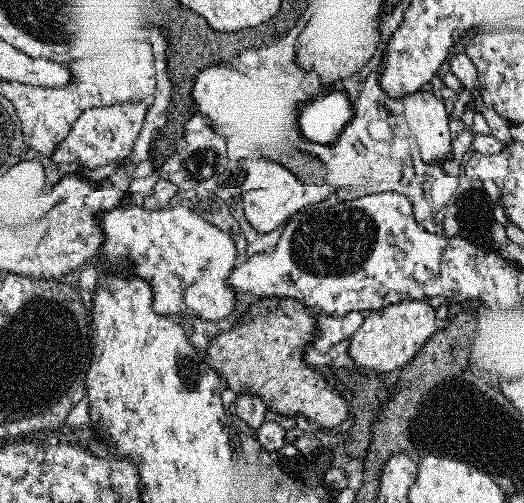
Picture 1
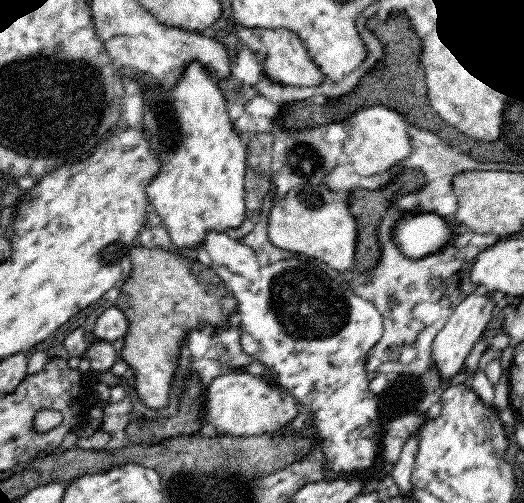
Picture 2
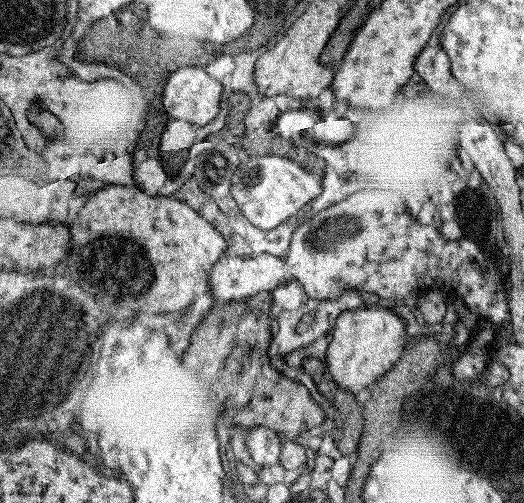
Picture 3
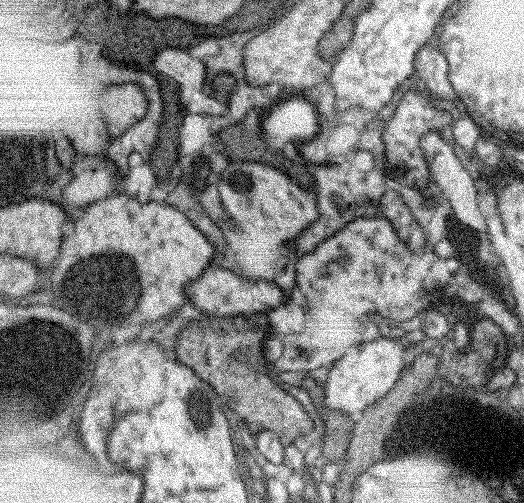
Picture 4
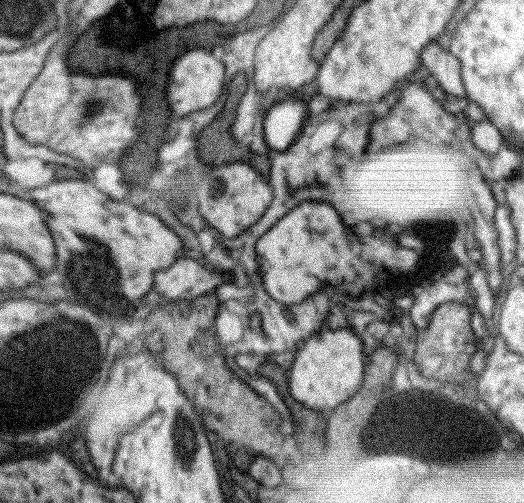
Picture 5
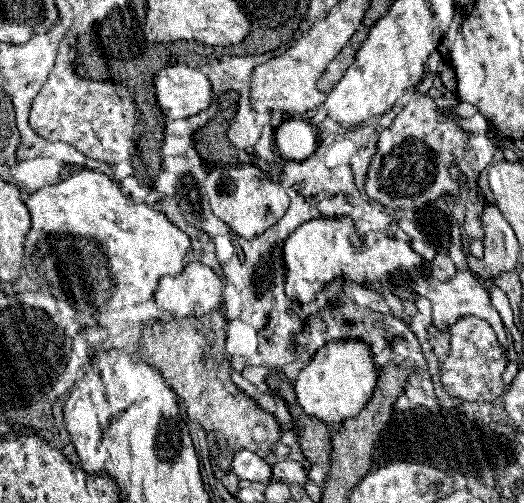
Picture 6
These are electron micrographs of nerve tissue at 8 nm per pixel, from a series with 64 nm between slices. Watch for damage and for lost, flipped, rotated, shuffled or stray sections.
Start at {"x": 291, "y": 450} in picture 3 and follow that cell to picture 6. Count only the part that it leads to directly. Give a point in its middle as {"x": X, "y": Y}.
{"x": 286, "y": 471}

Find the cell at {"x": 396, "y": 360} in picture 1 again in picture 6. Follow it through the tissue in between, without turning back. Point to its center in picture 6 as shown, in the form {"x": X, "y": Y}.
{"x": 339, "y": 380}

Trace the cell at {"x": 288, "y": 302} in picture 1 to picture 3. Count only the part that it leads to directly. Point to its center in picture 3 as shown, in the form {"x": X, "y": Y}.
{"x": 235, "y": 346}

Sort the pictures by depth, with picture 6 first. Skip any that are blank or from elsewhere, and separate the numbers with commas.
6, 5, 4, 3, 2, 1

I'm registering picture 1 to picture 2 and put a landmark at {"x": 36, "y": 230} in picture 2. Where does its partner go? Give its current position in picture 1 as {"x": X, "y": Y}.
{"x": 127, "y": 432}

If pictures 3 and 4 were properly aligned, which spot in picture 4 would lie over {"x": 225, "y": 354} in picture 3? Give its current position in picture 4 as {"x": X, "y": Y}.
{"x": 227, "y": 356}

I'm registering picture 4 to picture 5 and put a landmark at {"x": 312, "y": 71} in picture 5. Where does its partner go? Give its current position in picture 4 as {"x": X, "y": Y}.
{"x": 314, "y": 76}

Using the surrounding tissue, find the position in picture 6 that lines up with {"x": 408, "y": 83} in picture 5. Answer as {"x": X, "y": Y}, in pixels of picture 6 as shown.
{"x": 416, "y": 91}

